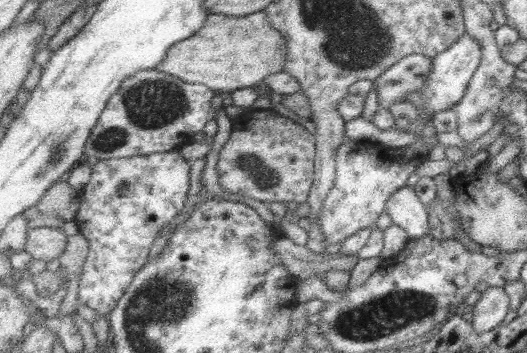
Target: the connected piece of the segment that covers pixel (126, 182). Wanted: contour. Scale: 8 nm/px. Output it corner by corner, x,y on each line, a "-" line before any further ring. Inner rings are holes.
178,148
168,152
159,152
151,155
115,158
93,162
93,175
91,181
81,192
81,208
78,217
76,218
79,232
90,242
91,245
90,254
81,277
79,299
82,303
104,316
108,316
108,314
118,306
119,300
124,296
124,293
127,292
127,288
130,288
134,278
144,269
144,266
147,266
149,258
151,257
152,246
155,245
155,241
159,238
162,228
170,225
180,215
180,212
184,210
184,204
186,204
186,200
188,200
188,192
190,192
191,163
192,162
188,159
186,160
186,158
182,158
182,154
180,154

